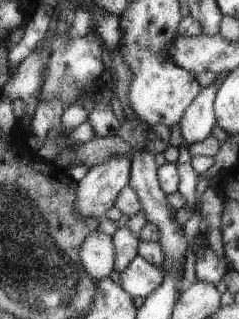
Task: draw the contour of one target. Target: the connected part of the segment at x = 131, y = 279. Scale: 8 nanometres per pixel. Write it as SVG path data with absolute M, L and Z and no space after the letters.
M140 255L132 259L120 273L120 286L132 297L145 298L152 293L163 280L164 271L160 266L150 263Z

